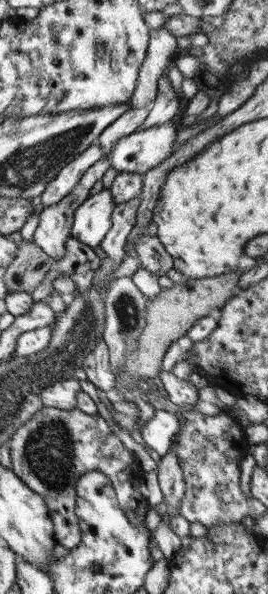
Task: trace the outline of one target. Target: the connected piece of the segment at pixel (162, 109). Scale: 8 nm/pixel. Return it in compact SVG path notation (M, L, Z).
M162 71L157 80L157 92L150 106L149 114L137 130L142 131L142 129L148 127L170 122L170 119L178 110L178 101L173 88L170 86L166 72Z

